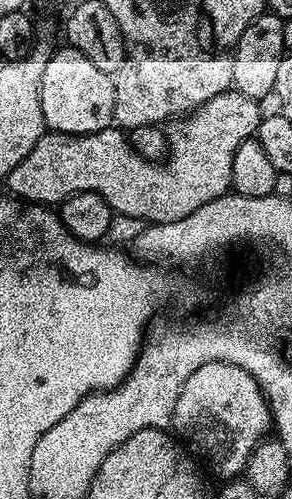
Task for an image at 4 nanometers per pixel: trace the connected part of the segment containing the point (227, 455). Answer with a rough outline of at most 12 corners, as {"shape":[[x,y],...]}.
{"shape":[[208,362],[172,428],[229,482],[272,421],[248,370]]}

